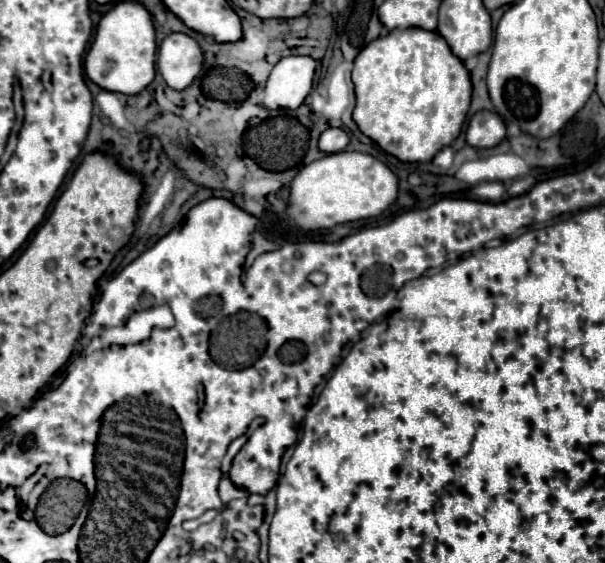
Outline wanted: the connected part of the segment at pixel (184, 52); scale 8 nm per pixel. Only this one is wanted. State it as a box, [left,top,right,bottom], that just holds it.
[157,34,203,90]

